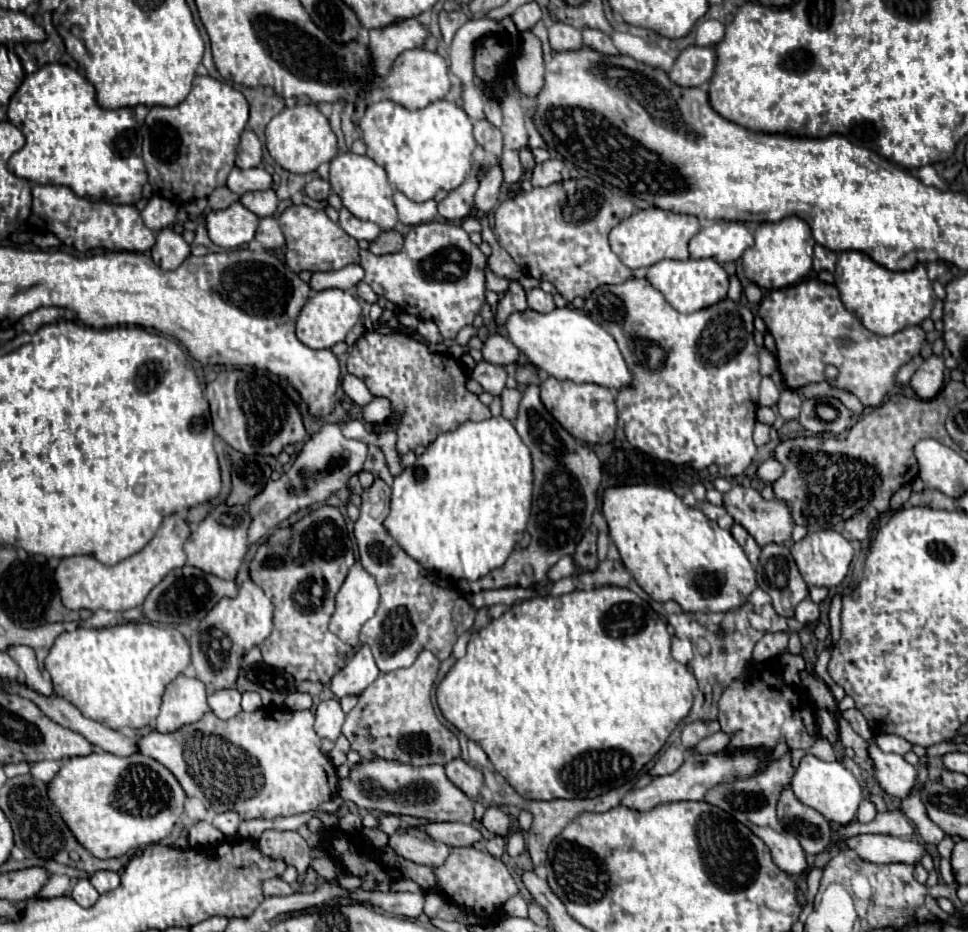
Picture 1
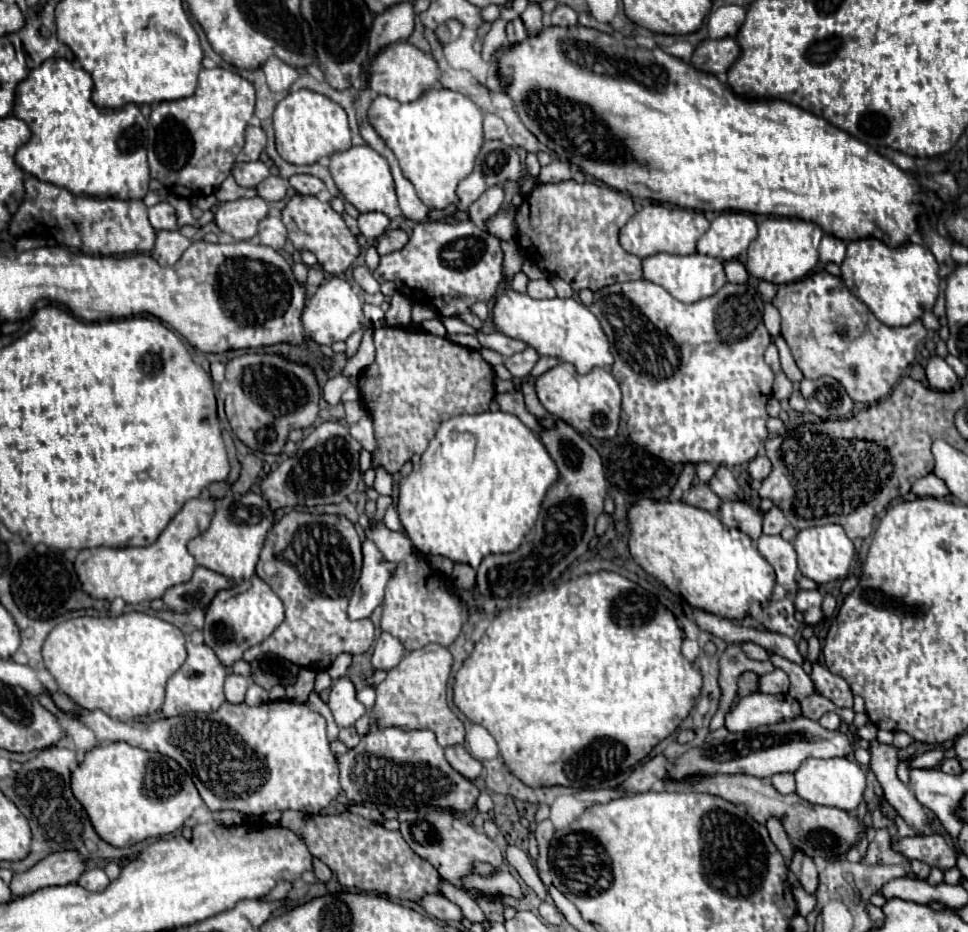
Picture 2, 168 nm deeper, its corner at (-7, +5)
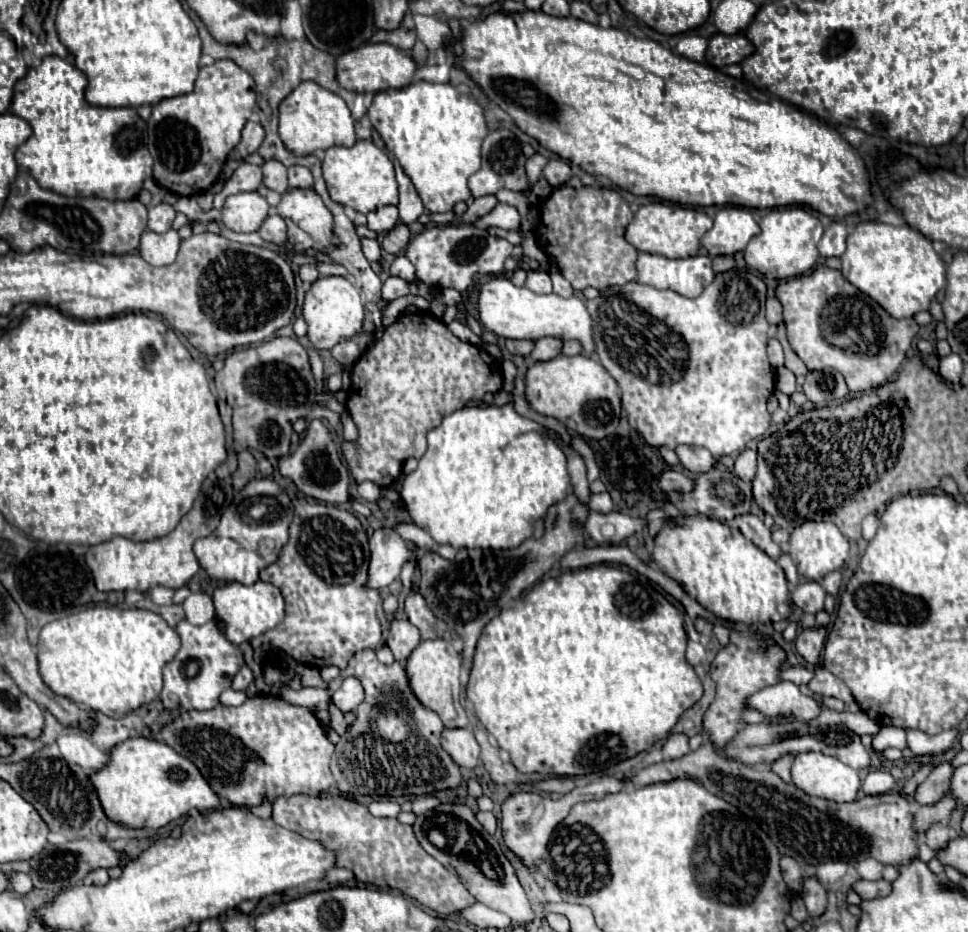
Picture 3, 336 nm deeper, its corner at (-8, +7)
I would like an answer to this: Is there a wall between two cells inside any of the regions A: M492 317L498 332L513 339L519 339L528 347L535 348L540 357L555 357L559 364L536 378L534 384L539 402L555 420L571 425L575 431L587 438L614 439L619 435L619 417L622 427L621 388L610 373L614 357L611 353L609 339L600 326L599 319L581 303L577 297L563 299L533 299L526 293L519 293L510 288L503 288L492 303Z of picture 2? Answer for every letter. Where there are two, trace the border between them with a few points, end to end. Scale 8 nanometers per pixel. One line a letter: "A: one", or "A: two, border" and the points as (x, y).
A: two, border (559, 362), (568, 362), (581, 374), (588, 372), (595, 366), (608, 369)

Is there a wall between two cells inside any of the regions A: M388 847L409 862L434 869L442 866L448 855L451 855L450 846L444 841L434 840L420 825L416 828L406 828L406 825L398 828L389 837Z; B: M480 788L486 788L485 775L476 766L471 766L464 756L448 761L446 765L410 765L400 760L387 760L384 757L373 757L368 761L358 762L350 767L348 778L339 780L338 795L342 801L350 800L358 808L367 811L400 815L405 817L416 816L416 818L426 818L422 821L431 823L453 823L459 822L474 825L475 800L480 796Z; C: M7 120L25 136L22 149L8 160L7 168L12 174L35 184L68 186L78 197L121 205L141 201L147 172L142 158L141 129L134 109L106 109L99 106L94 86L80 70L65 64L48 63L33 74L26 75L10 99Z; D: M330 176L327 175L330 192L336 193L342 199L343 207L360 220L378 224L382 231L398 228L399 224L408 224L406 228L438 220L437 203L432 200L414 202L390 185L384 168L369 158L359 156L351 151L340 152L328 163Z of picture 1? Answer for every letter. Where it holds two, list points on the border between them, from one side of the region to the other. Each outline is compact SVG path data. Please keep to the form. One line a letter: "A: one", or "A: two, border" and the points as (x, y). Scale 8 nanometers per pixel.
A: one
B: two, border (445, 765), (445, 775), (474, 800)
C: one
D: two, border (395, 189), (391, 197), (399, 223)

